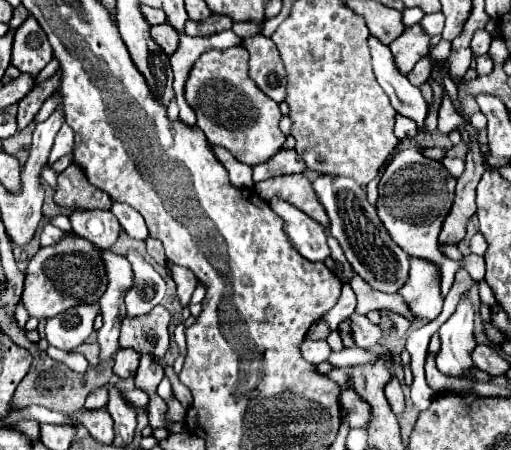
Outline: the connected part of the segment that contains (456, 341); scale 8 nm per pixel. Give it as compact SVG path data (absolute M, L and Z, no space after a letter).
M464 291L460 295L458 309L438 330L441 349L436 355L436 367L440 373L452 375L452 363L454 363L454 375L456 375L456 363L458 363L456 377L460 377L462 371L474 367L470 359L470 351L476 347L473 330L474 309L472 303L468 301L468 291Z

